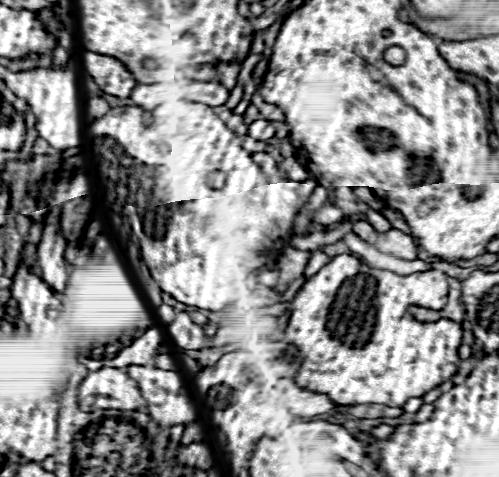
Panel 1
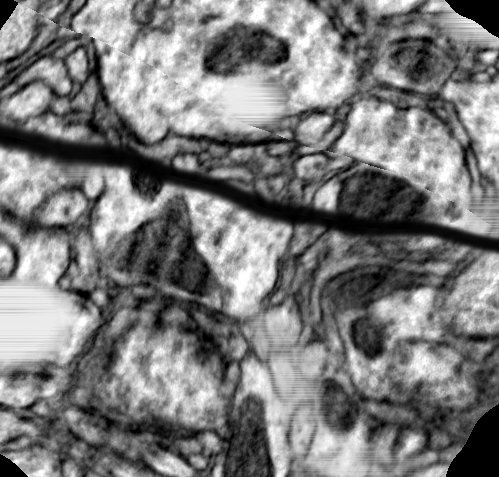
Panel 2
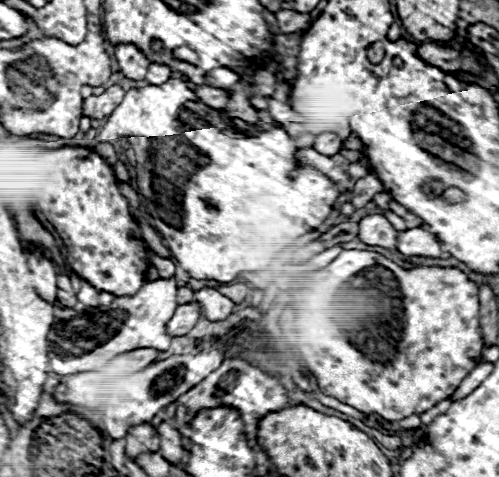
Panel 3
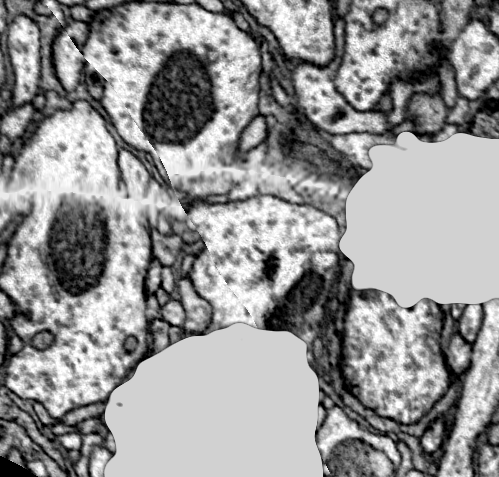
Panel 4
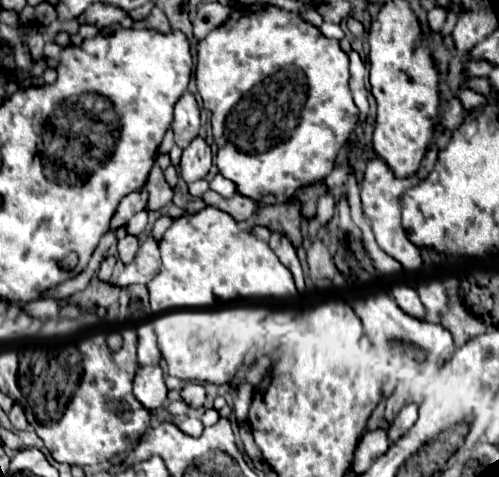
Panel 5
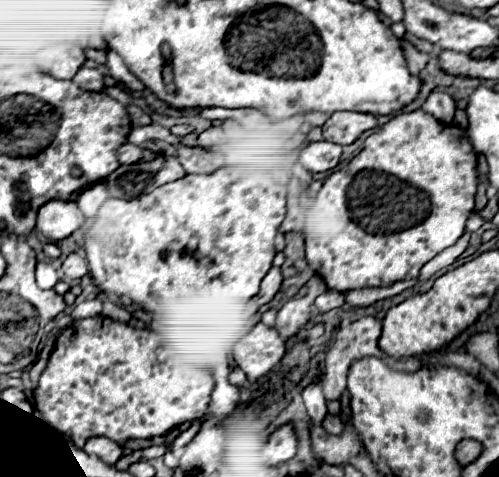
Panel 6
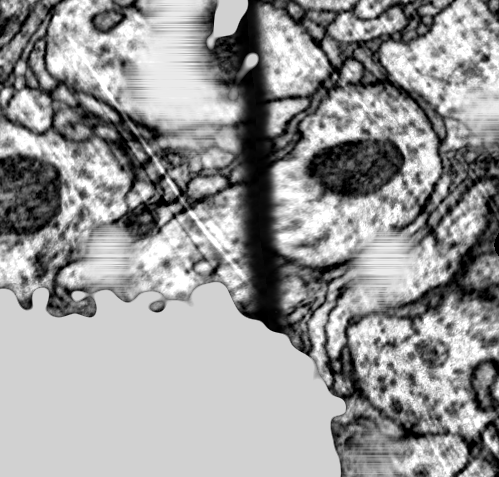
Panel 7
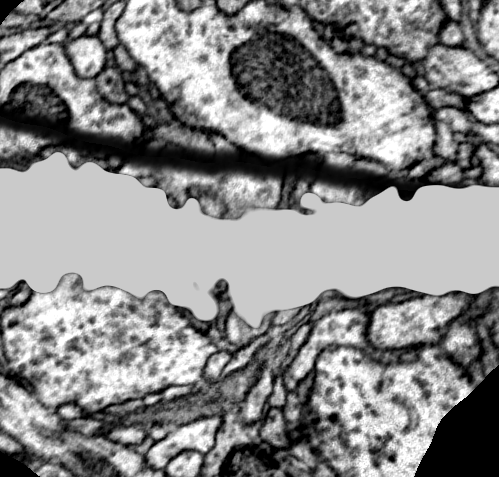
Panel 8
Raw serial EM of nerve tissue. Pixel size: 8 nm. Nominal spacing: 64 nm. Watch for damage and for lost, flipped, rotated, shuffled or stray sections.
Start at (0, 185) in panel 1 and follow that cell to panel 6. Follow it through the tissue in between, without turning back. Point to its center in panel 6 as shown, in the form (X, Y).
(18, 399)

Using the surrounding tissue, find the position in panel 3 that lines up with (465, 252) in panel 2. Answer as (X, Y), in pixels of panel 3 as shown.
(331, 406)

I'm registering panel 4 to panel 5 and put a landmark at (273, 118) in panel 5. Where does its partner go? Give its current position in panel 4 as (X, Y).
(188, 100)

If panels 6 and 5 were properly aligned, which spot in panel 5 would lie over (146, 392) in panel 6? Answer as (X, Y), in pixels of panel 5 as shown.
(342, 368)

